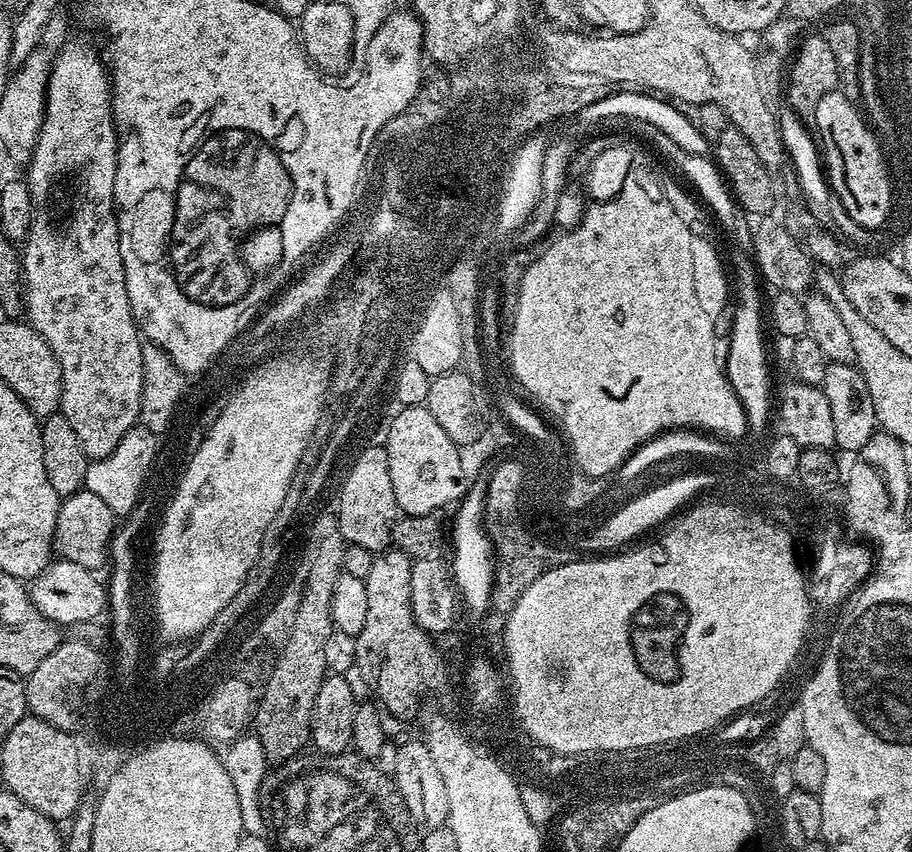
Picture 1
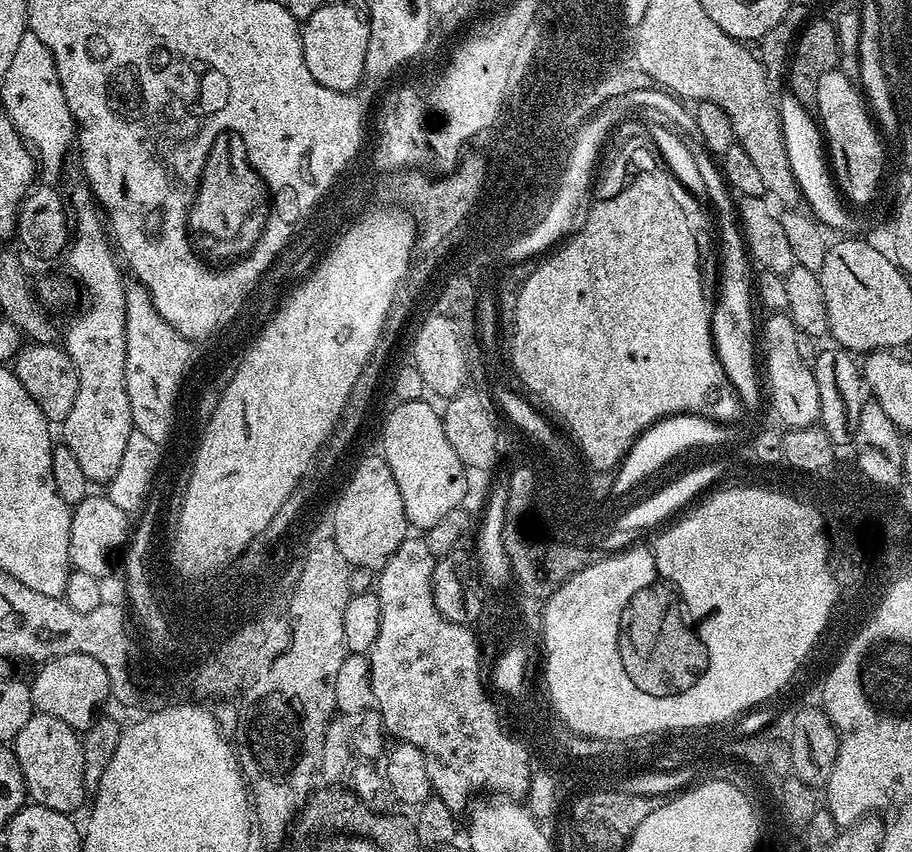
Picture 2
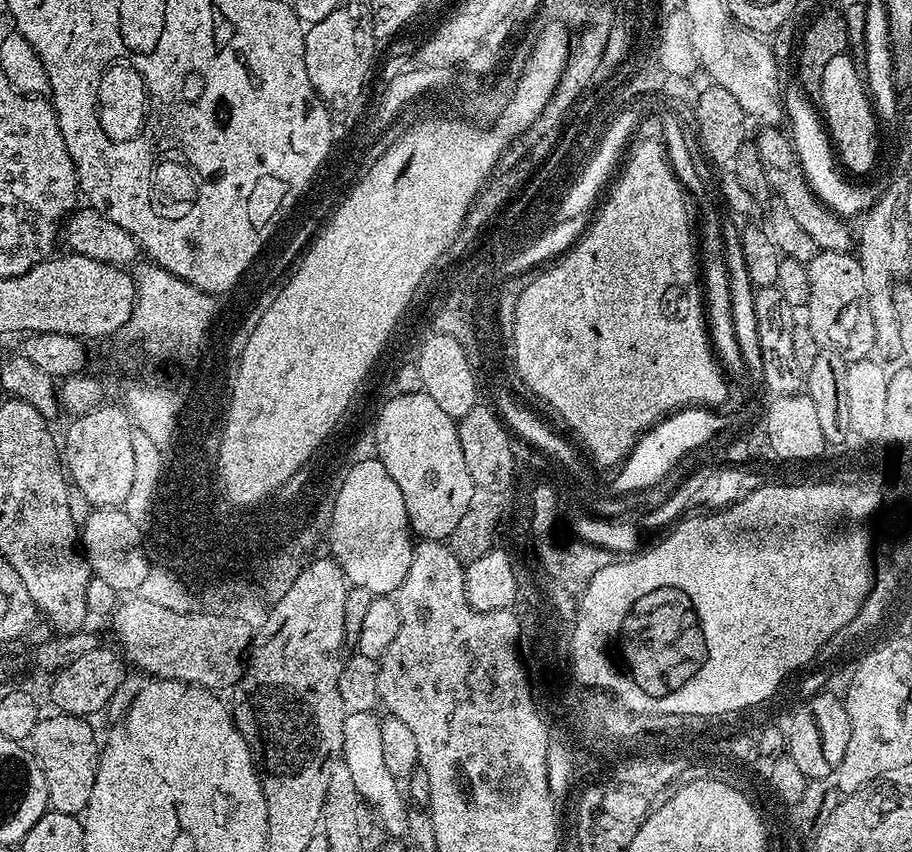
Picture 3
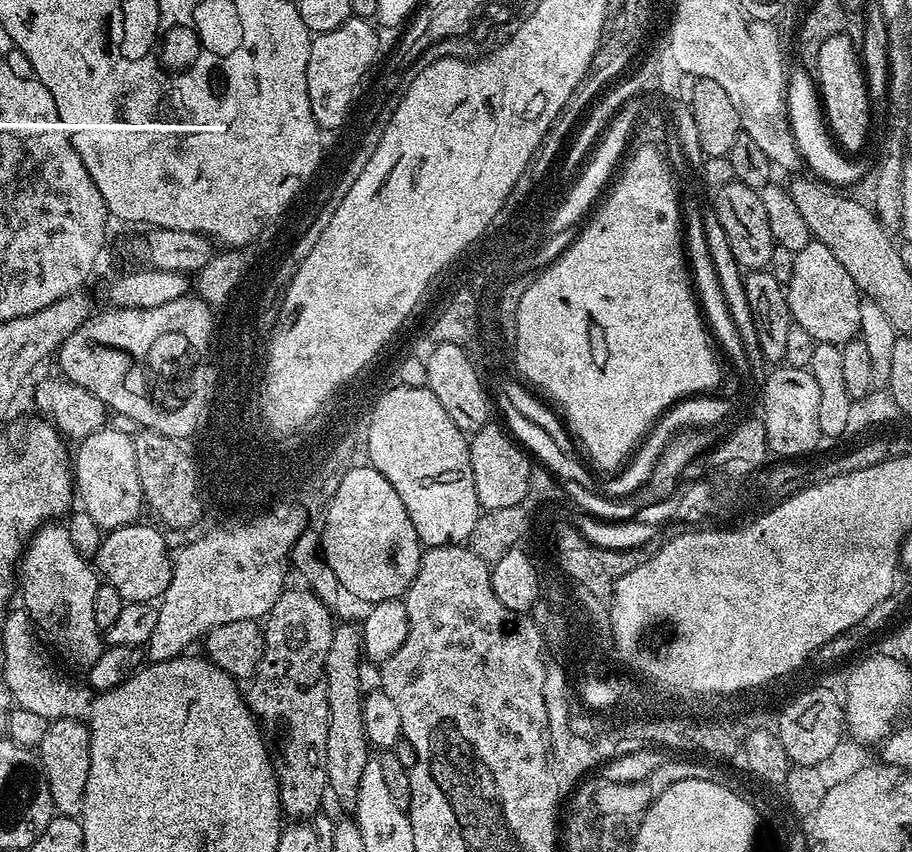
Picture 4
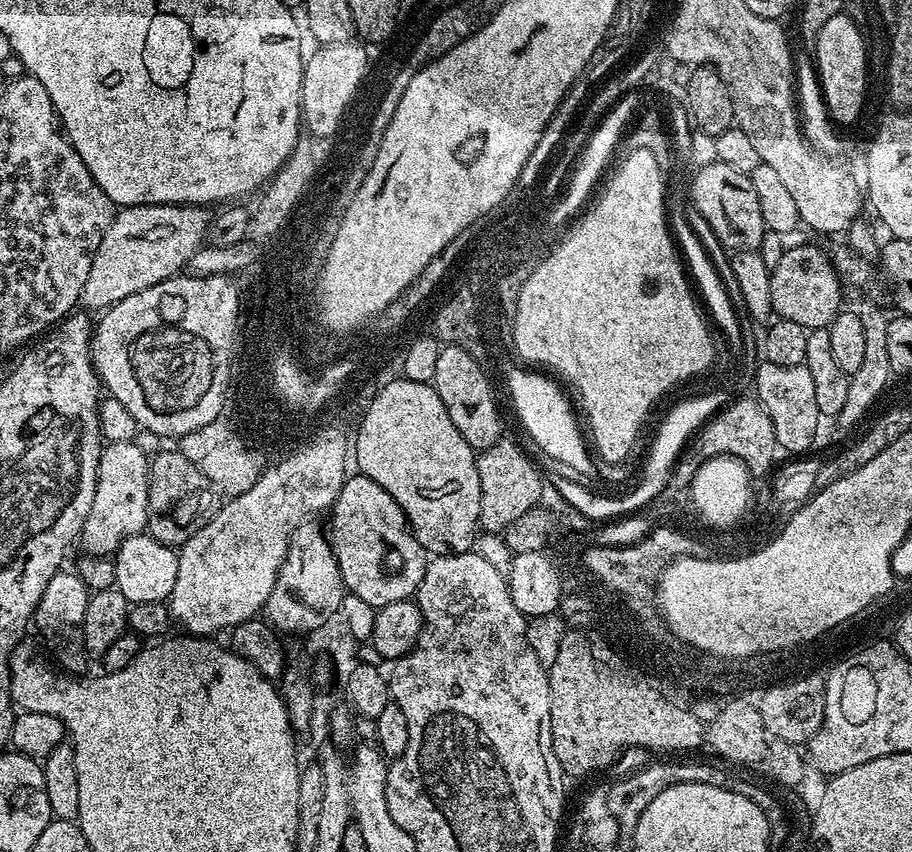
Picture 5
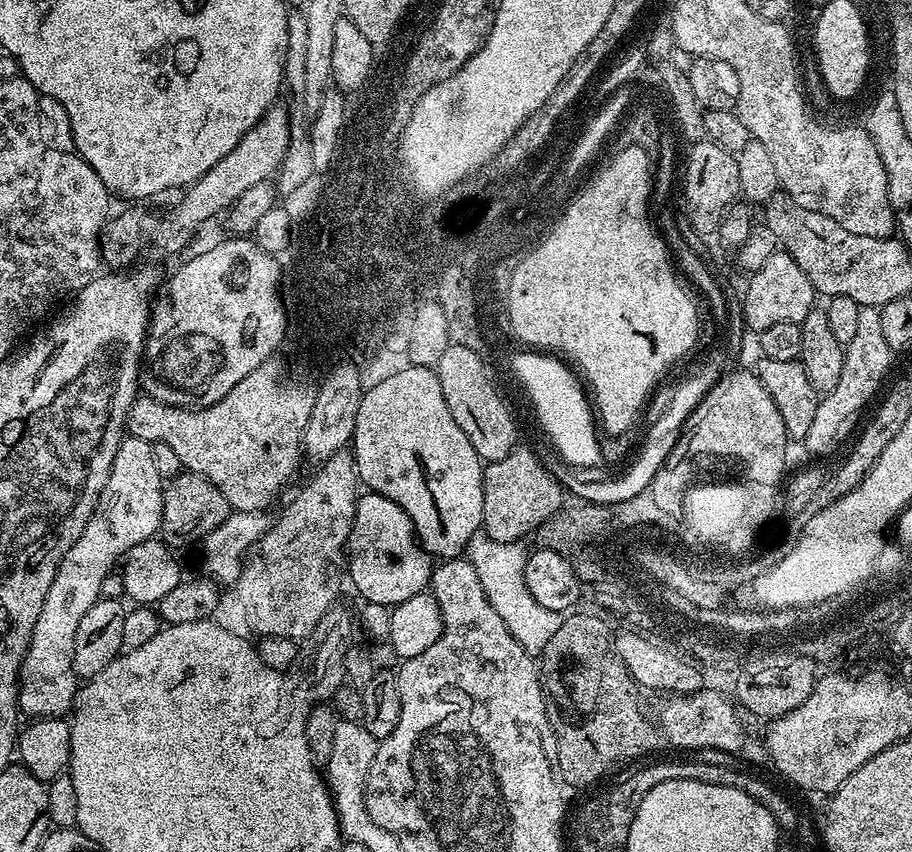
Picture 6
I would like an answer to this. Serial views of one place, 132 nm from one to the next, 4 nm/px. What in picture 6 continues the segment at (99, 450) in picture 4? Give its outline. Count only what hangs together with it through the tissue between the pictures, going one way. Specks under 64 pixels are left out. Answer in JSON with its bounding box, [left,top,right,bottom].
[18,435,165,718]

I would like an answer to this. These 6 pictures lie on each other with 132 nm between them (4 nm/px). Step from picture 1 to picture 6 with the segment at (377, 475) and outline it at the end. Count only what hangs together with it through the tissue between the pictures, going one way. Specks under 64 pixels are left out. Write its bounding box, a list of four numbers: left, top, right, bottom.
[346,491,433,606]

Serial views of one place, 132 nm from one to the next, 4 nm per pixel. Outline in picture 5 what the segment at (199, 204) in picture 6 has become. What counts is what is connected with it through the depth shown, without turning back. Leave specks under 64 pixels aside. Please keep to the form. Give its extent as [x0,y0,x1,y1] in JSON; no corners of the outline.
[80,204,210,310]

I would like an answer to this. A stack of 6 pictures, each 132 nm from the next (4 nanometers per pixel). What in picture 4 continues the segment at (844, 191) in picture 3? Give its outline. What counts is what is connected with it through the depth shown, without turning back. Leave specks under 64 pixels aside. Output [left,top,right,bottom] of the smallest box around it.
[787,64,868,188]

